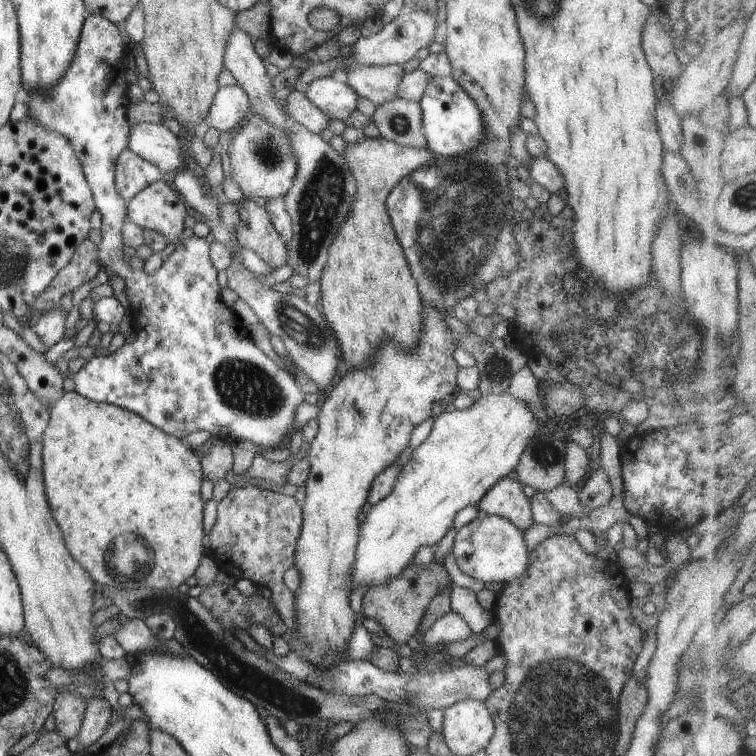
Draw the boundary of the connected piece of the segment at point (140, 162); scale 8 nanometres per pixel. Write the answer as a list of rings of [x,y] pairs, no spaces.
[[[130,149],[124,150],[117,158],[115,183],[118,194],[129,201],[152,182],[161,180],[164,173],[151,162],[140,158]]]

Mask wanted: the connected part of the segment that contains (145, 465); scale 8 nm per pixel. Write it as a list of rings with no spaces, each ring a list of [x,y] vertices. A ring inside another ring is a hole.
[[[75,390],[65,392],[64,396],[50,410],[50,420],[43,434],[42,468],[44,472],[44,488],[46,488],[46,498],[48,504],[50,504],[52,516],[54,516],[56,524],[62,530],[66,548],[74,557],[74,560],[90,573],[97,586],[122,587],[126,590],[140,588],[178,589],[192,574],[195,574],[196,569],[200,566],[200,560],[206,554],[202,544],[205,536],[204,527],[202,526],[205,502],[202,500],[201,494],[204,474],[197,453],[183,440],[160,430],[160,428],[156,428],[156,426],[144,420],[142,416],[138,416],[135,412],[115,404],[94,402],[94,400],[78,394]]]

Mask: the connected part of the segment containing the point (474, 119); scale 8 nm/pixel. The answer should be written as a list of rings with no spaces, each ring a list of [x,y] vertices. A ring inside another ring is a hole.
[[[430,75],[428,86],[419,103],[423,114],[422,126],[427,140],[427,149],[434,156],[446,156],[447,159],[466,156],[474,148],[478,148],[478,144],[484,144],[486,130],[482,122],[482,112],[474,102],[474,98],[451,75]]]

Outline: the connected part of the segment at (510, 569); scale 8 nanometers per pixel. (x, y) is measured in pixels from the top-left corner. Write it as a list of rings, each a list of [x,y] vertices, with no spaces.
[[[480,513],[478,518],[457,530],[452,554],[464,574],[488,584],[498,582],[506,585],[520,578],[528,568],[530,552],[524,540],[524,531],[514,526],[510,520]]]

